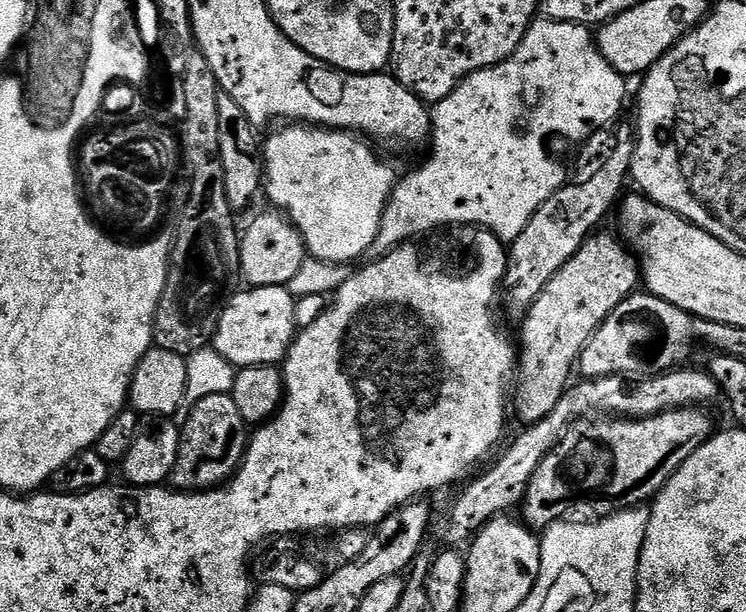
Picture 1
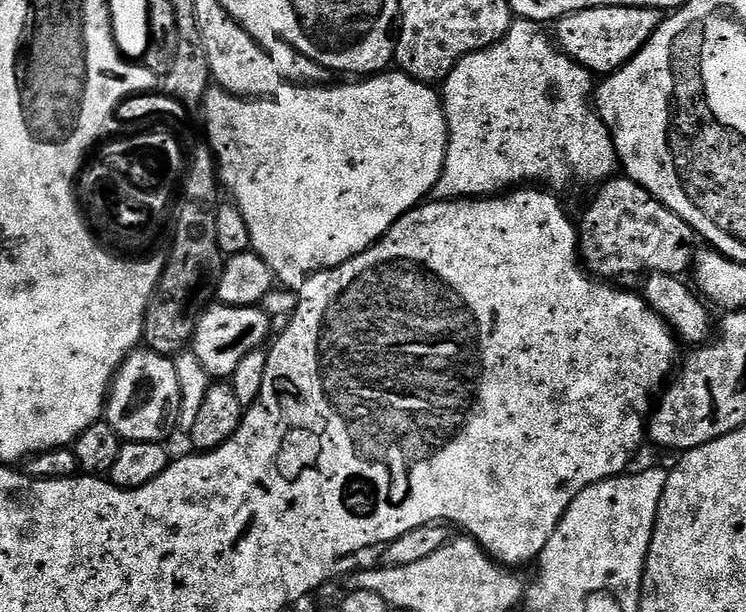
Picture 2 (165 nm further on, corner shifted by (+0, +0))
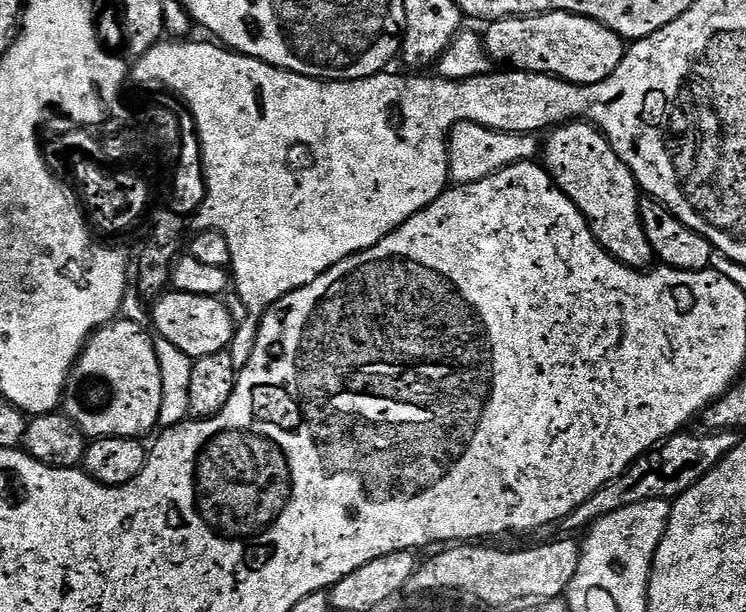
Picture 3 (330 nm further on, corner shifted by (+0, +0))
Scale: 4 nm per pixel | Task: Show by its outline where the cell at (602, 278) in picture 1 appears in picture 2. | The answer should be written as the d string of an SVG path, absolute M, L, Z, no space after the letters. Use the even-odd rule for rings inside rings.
M627 178L609 179L601 183L599 188L600 193L593 198L584 217L578 220L580 258L593 277L616 286L624 286L622 284L634 279L639 272L680 278L685 275L683 272L687 268L689 271L693 267L698 251L698 237L685 220L678 218L678 214L674 214L661 200L655 200L641 184L635 184Z

